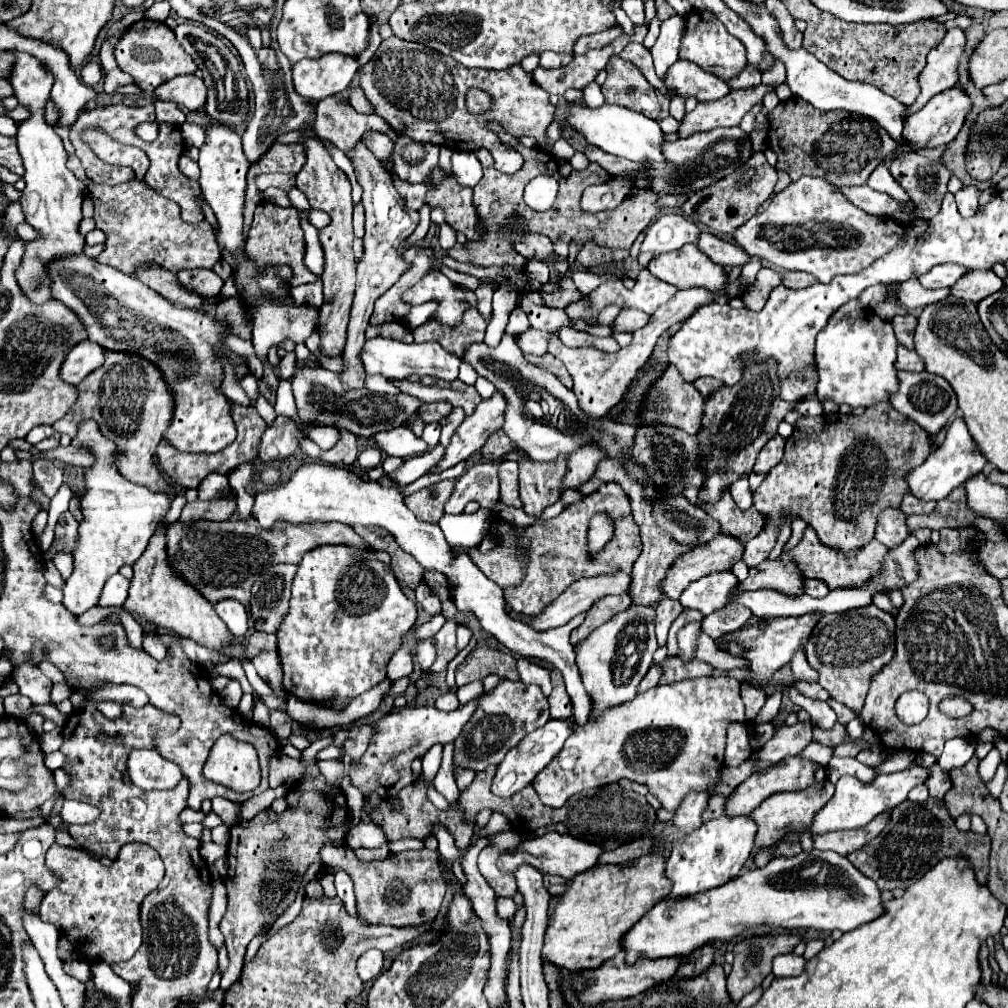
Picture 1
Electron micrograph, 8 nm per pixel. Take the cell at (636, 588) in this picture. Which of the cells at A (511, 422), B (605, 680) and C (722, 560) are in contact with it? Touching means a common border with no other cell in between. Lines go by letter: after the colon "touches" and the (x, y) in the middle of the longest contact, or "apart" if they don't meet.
A: touches (615, 457)
B: touches (641, 604)
C: touches (670, 567)

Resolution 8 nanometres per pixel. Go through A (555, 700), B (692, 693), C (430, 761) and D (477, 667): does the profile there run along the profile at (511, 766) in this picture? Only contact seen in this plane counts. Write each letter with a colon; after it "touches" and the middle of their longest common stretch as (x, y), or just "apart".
A: touches (559, 719)
B: touches (555, 754)
C: apart
D: apart

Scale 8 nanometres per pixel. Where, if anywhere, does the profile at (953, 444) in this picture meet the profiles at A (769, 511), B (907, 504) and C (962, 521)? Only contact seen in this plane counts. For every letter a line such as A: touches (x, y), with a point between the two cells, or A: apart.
A: touches (913, 468)
B: touches (921, 499)
C: touches (950, 493)

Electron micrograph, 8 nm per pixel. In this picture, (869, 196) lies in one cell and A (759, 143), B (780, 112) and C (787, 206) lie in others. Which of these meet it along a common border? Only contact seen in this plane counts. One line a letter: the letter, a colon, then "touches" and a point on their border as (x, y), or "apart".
A: apart
B: touches (852, 186)
C: touches (859, 207)

